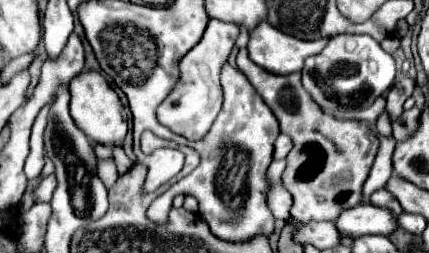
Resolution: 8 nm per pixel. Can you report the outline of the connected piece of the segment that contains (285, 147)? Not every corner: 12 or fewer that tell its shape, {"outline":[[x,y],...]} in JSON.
{"outline":[[285,134],[275,140],[273,160],[281,160],[289,154],[291,142]]}

